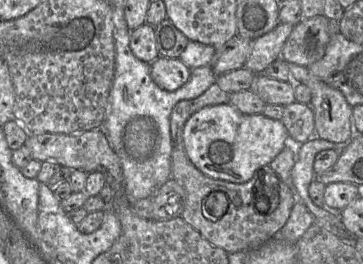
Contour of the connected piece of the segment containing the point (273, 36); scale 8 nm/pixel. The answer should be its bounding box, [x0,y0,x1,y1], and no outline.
[244,23,294,74]

